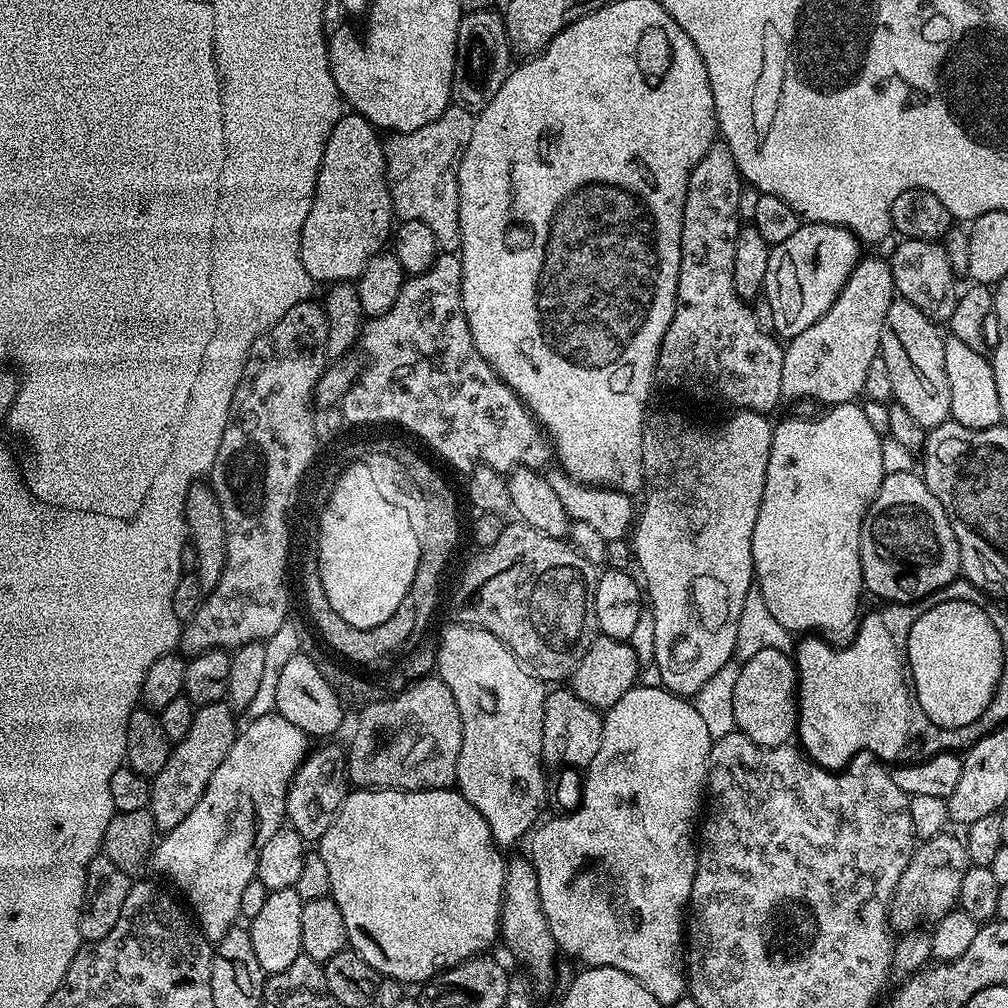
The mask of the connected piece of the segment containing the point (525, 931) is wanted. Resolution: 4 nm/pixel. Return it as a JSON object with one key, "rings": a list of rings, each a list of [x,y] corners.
{"rings":[[[527,859],[507,861],[504,870],[504,903],[500,905],[499,939],[533,972],[544,976],[558,957],[556,939],[550,934],[546,914],[542,910],[536,870]]]}

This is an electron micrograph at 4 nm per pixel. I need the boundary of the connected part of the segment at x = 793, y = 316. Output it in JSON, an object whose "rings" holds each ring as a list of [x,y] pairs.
{"rings":[[[811,222],[801,223],[800,229],[790,234],[786,242],[772,248],[764,292],[768,296],[768,308],[772,311],[771,327],[777,337],[791,338],[802,334],[806,326],[814,326],[814,322],[830,310],[848,275],[862,259],[860,248],[861,241],[848,228]]]}

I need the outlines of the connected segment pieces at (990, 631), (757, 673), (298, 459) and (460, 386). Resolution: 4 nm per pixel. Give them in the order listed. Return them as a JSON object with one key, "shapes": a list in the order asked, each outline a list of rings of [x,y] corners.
{"shapes":[[[[961,598],[956,604],[944,604],[944,608],[932,608],[916,628],[912,628],[912,664],[916,664],[916,680],[920,680],[920,700],[924,700],[924,708],[928,708],[928,716],[932,720],[940,720],[940,724],[968,724],[984,704],[988,704],[988,696],[992,696],[992,684],[996,684],[996,672],[1000,672],[1000,656],[1002,650],[1002,638],[998,638],[998,630],[994,630],[994,622],[985,614],[979,603],[968,608],[968,598]]],[[[758,650],[754,658],[740,664],[738,683],[734,685],[734,718],[737,729],[750,742],[763,748],[782,748],[798,732],[798,677],[793,657],[778,650]]],[[[315,299],[306,302],[298,302],[291,310],[286,310],[270,330],[266,330],[250,346],[250,358],[246,358],[240,370],[238,388],[234,390],[234,398],[230,402],[230,414],[228,425],[222,434],[222,446],[218,446],[218,458],[214,458],[214,466],[210,473],[210,487],[216,493],[218,502],[222,506],[222,518],[224,519],[224,534],[226,536],[226,566],[222,570],[222,578],[214,590],[207,593],[200,608],[187,621],[182,628],[182,648],[188,654],[208,652],[212,649],[235,650],[244,644],[267,641],[289,619],[288,616],[288,507],[296,496],[296,487],[301,487],[307,474],[309,457],[316,455],[318,427],[312,421],[312,404],[316,395],[316,387],[322,378],[326,367],[326,334],[328,333],[328,319],[324,313],[323,303]]],[[[440,252],[436,258],[436,264],[430,270],[426,270],[420,276],[408,276],[398,294],[398,302],[394,302],[394,306],[390,310],[386,310],[386,314],[373,316],[365,323],[358,344],[361,349],[364,347],[364,352],[368,355],[368,364],[366,360],[366,363],[361,367],[360,377],[356,379],[355,386],[345,394],[344,399],[338,405],[339,411],[348,413],[349,420],[388,419],[403,421],[409,428],[420,432],[421,436],[427,436],[428,440],[432,441],[432,444],[435,444],[444,456],[451,457],[456,464],[484,465],[501,474],[511,473],[517,468],[544,470],[553,463],[554,449],[551,439],[546,435],[544,429],[537,424],[535,416],[528,411],[528,407],[516,395],[515,390],[488,365],[486,358],[482,358],[482,354],[478,354],[478,350],[474,346],[474,338],[470,334],[470,326],[466,322],[466,314],[462,306],[462,262],[457,253]]]]}

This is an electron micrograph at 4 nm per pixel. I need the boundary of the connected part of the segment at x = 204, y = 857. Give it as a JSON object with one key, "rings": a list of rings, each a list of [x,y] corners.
{"rings":[[[279,714],[258,716],[247,721],[249,724],[239,729],[236,740],[230,746],[222,766],[214,770],[198,806],[182,818],[178,826],[167,829],[162,839],[155,845],[151,863],[173,884],[171,887],[186,901],[194,913],[195,923],[203,937],[209,942],[219,942],[237,923],[240,916],[242,890],[256,879],[255,855],[259,848],[266,846],[270,838],[286,820],[286,798],[292,776],[305,763],[309,737],[294,722],[286,722]]]}

